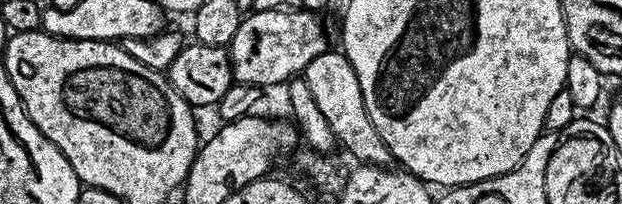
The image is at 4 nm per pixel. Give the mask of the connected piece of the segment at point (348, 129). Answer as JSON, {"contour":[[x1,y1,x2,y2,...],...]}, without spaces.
{"contour":[[326,51,323,55,315,55,315,59,307,63,303,74,305,85,311,87,311,95,319,111,323,111,327,118,337,145,345,148,354,157,354,162,388,166,393,161,393,153,387,143,383,143,379,131,375,131,371,115,367,115,367,107,363,103,363,87,359,87,359,75,355,75,355,67,351,67,344,52,333,52]]}

